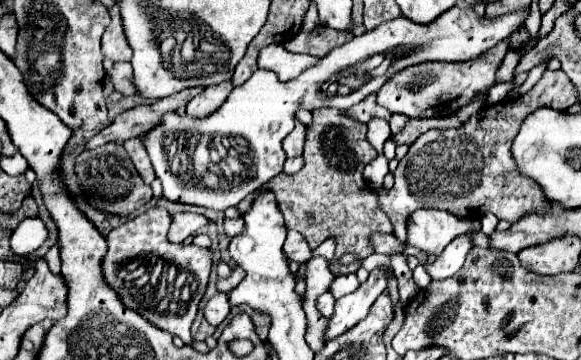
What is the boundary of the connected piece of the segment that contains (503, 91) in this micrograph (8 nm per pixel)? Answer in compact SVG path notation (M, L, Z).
M509 82L509 84L497 84L497 86L493 86L493 88L489 90L489 94L487 94L487 102L485 102L485 104L497 104L497 102L503 102L509 88L511 88L511 82Z

